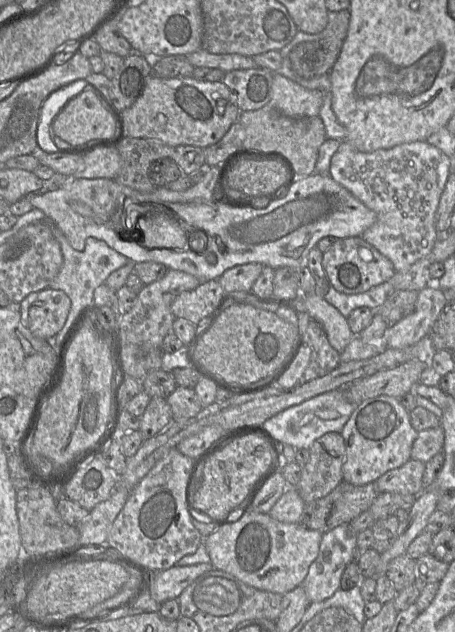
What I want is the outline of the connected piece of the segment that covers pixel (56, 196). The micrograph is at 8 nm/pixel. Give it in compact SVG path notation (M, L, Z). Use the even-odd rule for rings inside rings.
M225 160L220 165L214 167L206 167L202 179L193 184L185 191L173 191L167 187L155 187L151 192L140 192L125 185L116 182L114 179L96 178L85 179L75 178L68 188L61 187L57 190L48 191L44 194L29 194L29 201L33 208L41 210L54 224L63 232L70 246L77 250L82 251L85 247L85 240L88 237L93 237L98 240L104 241L110 248L114 249L121 255L124 255L131 262L146 262L153 261L163 264L167 269L174 269L189 273L199 279L200 282L212 279L218 279L225 270L232 268L236 265L246 263L260 263L263 266L278 269L282 267L289 267L298 271L307 265L308 254L311 249L317 246L317 243L327 236L335 238L348 238L361 236L365 230L370 228L377 220L376 213L370 210L365 204L358 200L350 191L337 183L329 174L314 173L307 177L299 177L294 184L290 187L286 197L272 202L269 206L262 209L255 208L237 208L225 205L216 200L212 194L213 186L217 177L223 167Z

